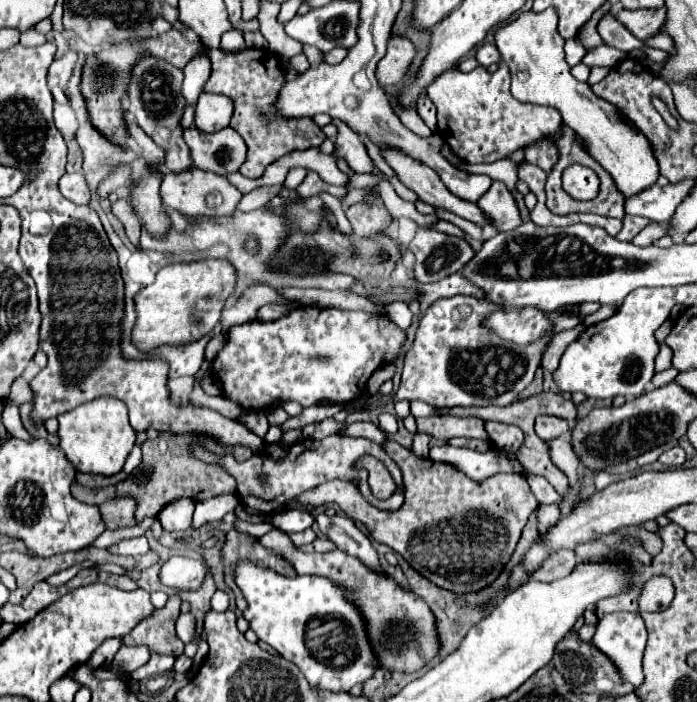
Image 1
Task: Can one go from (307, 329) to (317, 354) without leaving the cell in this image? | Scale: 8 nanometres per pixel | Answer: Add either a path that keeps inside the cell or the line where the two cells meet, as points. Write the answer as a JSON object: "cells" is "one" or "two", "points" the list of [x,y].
{"cells":"one","points":[[298,343]]}

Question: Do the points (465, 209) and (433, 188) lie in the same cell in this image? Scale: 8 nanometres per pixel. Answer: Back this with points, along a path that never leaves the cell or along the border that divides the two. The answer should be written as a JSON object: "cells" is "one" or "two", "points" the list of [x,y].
{"cells":"one","points":[[449,199]]}

